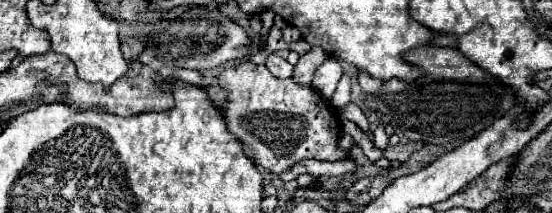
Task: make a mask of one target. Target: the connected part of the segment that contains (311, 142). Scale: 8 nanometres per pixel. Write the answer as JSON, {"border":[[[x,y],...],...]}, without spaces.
{"border":[[[242,63],[220,73],[218,83],[228,91],[228,105],[222,107],[228,131],[244,145],[246,157],[270,173],[282,173],[302,159],[340,161],[348,153],[338,149],[336,111],[312,87],[296,85],[292,79],[276,79],[266,65]]]}

